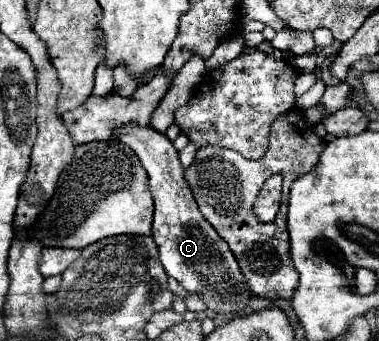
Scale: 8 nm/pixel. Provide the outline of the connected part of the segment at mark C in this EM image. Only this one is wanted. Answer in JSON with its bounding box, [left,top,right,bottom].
[118,124,250,312]

